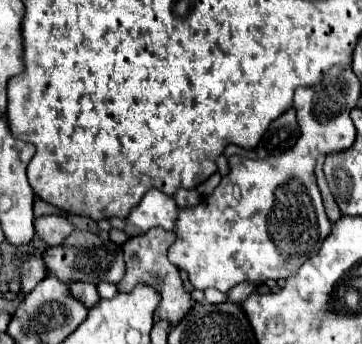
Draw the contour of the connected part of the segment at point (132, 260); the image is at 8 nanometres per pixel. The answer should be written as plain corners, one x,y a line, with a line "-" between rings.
159,227
149,229
145,235
131,237
123,245
123,253
125,253
125,261
127,261
127,273
125,273
123,281
117,285
119,291
133,289
139,281
143,281
147,285
155,285
155,289
159,289
159,293
161,293
161,303
159,303
159,309
155,313
155,321
167,319
171,325
175,321
179,321
179,317
183,317
183,313
187,313
187,309
191,309
191,305
193,305
191,295
183,289
179,269
167,259
167,251
169,251
173,241
175,241
175,231
165,231

